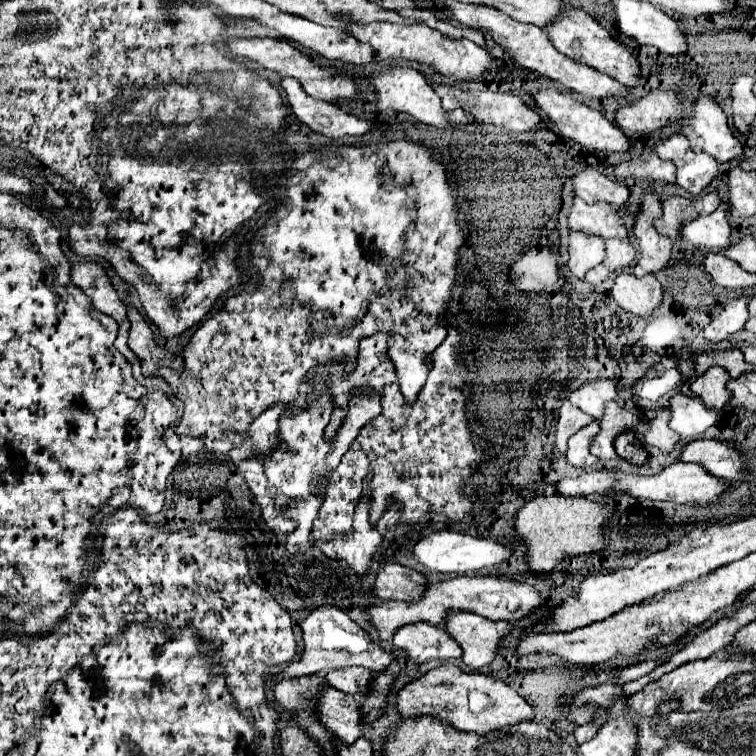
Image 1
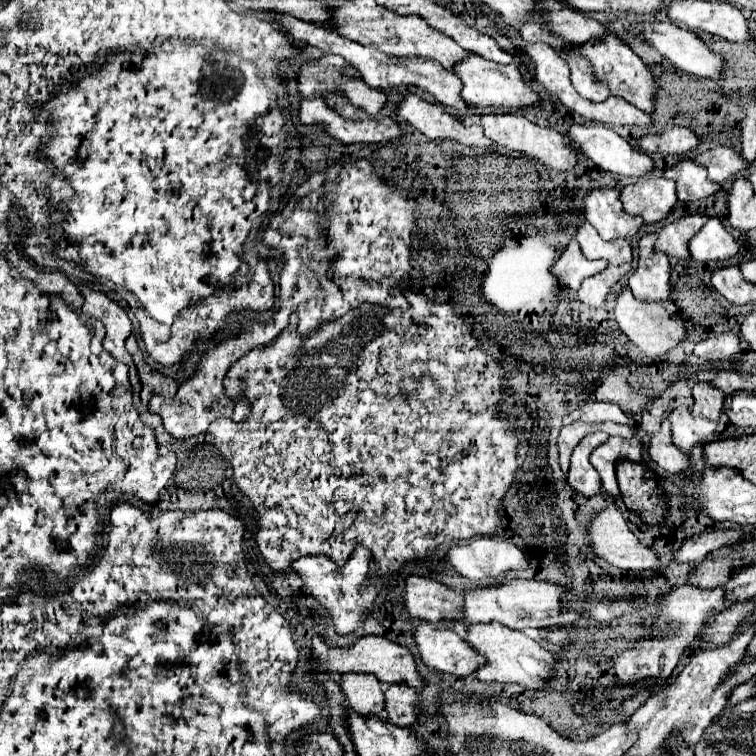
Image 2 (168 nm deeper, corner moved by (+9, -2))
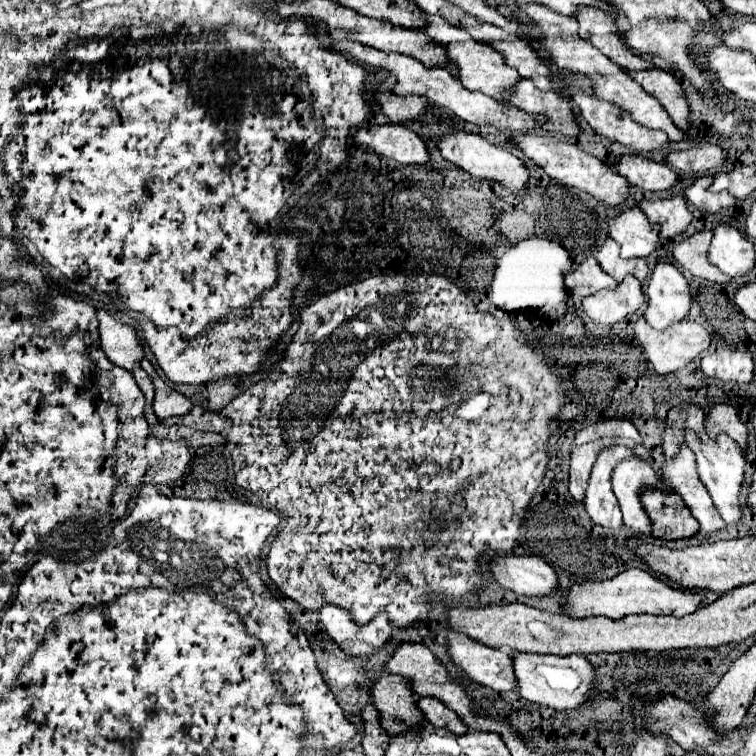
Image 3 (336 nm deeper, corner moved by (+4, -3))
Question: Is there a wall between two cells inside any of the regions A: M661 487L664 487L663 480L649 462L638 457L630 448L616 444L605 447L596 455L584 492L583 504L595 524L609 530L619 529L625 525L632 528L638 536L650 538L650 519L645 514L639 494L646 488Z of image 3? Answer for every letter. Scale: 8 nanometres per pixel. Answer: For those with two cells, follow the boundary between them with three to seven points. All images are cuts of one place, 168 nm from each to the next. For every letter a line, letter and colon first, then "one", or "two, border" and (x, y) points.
A: two, border (634, 454), (620, 460), (610, 474), (611, 491), (617, 500), (624, 524)

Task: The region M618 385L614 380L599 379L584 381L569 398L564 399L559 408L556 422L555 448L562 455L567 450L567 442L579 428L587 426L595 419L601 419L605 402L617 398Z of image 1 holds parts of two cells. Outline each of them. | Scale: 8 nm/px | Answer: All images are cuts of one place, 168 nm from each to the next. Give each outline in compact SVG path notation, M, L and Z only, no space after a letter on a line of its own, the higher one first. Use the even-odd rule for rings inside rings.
M594 379L584 381L584 384L570 393L568 400L585 414L589 414L595 419L601 419L605 402L617 398L618 388L614 380Z
M565 398L564 403L559 408L559 417L556 422L555 448L557 451L565 455L567 442L572 433L576 433L579 428L587 426L594 420L595 418L582 412L580 408L571 404L568 398Z

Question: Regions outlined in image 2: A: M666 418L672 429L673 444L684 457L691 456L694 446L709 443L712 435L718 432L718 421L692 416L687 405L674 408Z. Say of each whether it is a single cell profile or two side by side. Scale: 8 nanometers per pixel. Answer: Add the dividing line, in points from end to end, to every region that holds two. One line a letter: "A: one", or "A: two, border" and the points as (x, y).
A: one

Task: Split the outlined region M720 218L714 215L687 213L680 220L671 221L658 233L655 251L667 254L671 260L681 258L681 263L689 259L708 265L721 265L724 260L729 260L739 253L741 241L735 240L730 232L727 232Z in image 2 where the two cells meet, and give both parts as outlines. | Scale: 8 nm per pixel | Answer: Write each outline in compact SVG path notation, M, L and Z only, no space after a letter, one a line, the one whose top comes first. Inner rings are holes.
M687 213L680 220L671 221L658 233L655 251L667 254L671 260L681 258L681 263L692 259L689 244L692 238L700 232L708 222L708 215Z
M709 215L708 222L690 241L689 251L693 261L721 265L724 260L738 255L741 241L735 240L727 231L720 218Z

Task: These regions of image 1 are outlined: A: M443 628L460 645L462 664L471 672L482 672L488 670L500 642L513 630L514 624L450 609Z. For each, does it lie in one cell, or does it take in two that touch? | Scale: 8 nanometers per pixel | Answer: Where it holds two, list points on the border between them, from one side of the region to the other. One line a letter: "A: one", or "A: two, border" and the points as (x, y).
A: one

